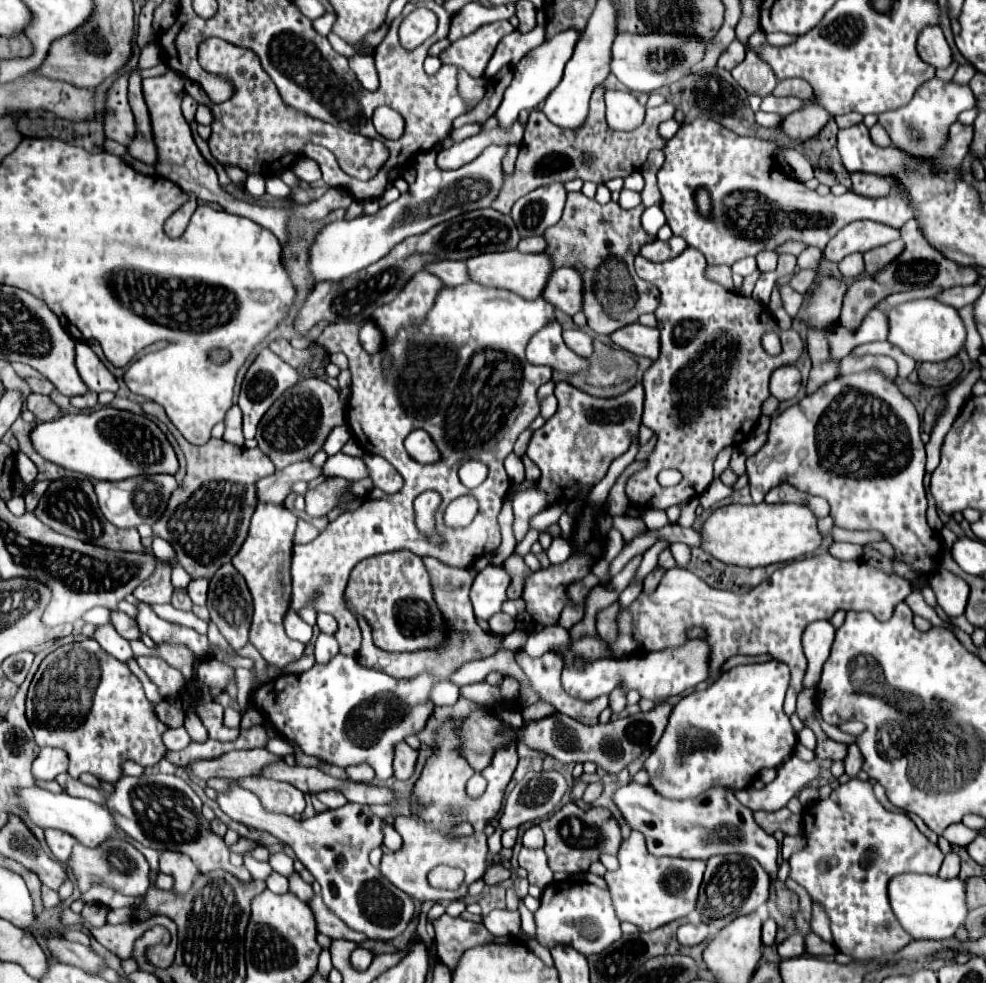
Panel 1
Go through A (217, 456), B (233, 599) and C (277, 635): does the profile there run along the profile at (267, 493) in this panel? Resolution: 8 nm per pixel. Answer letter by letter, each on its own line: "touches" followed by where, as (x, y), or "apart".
A: touches (260, 479)
B: apart
C: touches (271, 502)

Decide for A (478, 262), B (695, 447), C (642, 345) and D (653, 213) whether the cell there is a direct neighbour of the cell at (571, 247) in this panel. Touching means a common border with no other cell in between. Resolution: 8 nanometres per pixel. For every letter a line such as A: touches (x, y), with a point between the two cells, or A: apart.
A: touches (551, 258)
B: touches (647, 281)
C: touches (623, 327)
D: touches (642, 227)

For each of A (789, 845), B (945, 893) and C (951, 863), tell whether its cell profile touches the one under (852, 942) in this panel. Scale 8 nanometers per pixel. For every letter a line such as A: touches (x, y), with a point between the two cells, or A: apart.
A: touches (802, 847)
B: touches (889, 898)
C: touches (941, 864)

